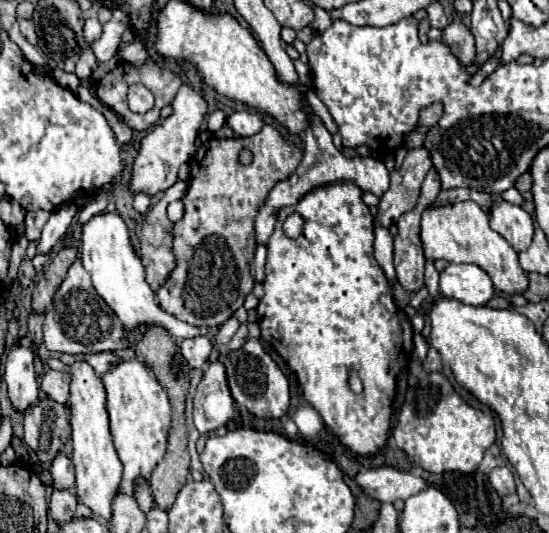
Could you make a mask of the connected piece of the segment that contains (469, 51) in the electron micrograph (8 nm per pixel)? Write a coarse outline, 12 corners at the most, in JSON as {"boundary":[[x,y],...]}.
{"boundary":[[452,21],[442,31],[442,41],[462,65],[474,61],[470,29]]}

